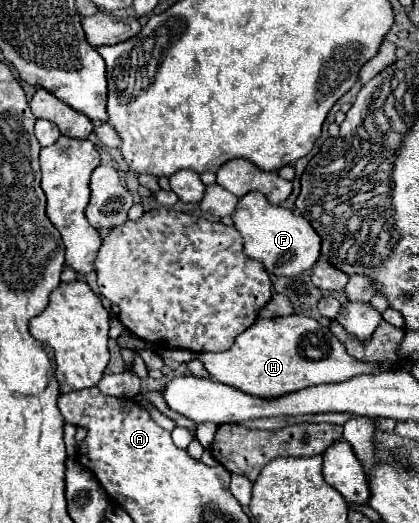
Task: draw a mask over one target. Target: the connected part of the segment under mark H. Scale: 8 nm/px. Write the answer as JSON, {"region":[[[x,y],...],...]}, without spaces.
{"region":[[[300,314],[280,316],[280,318],[258,318],[256,324],[252,324],[252,328],[248,328],[236,338],[232,348],[228,348],[226,352],[198,354],[198,360],[204,364],[204,368],[210,372],[214,380],[238,388],[256,398],[280,398],[316,384],[338,384],[360,374],[380,374],[390,370],[386,362],[360,362],[348,356],[344,346],[330,334],[328,328],[320,326],[314,318],[300,316]]]}

